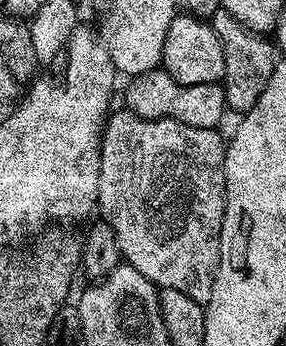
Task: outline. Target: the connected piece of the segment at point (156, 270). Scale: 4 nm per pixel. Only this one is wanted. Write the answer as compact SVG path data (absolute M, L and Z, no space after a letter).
M129 110L111 111L102 129L102 161L100 162L100 186L96 193L96 201L102 207L101 219L111 224L118 239L119 250L125 263L131 264L144 278L151 280L159 289L171 288L180 290L180 294L188 294L197 304L205 306L210 300L212 286L216 278L216 270L220 262L220 238L222 223L226 209L226 175L224 174L224 158L227 141L222 140L218 128L197 128L181 124L175 120L145 120Z

